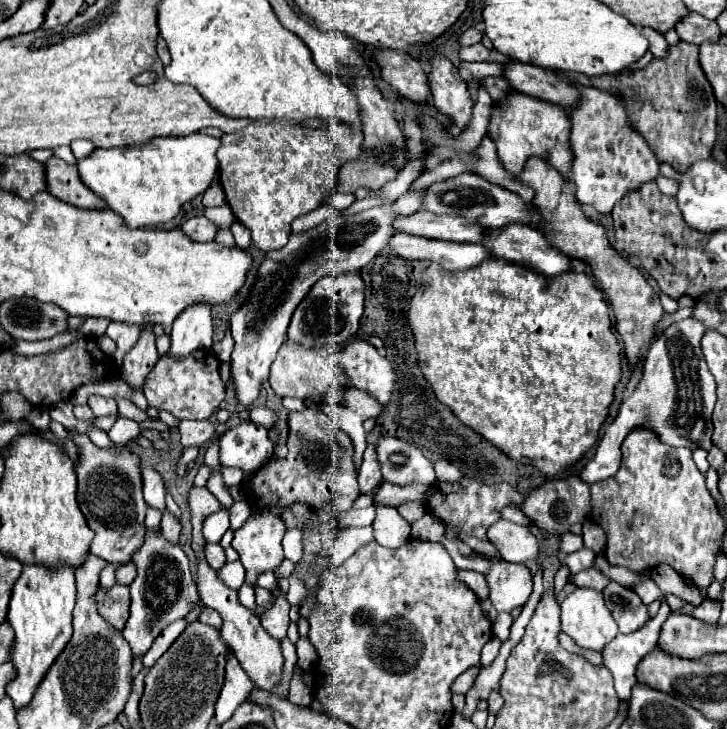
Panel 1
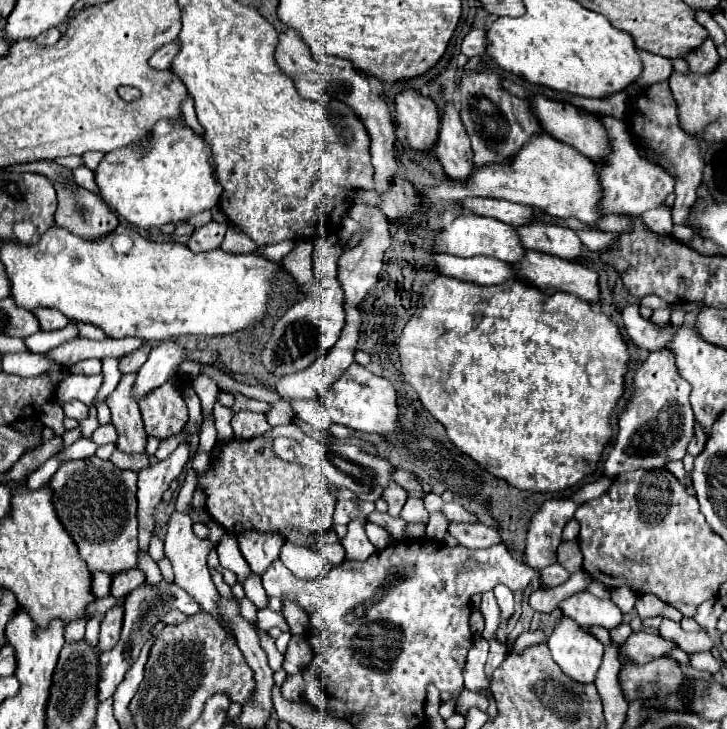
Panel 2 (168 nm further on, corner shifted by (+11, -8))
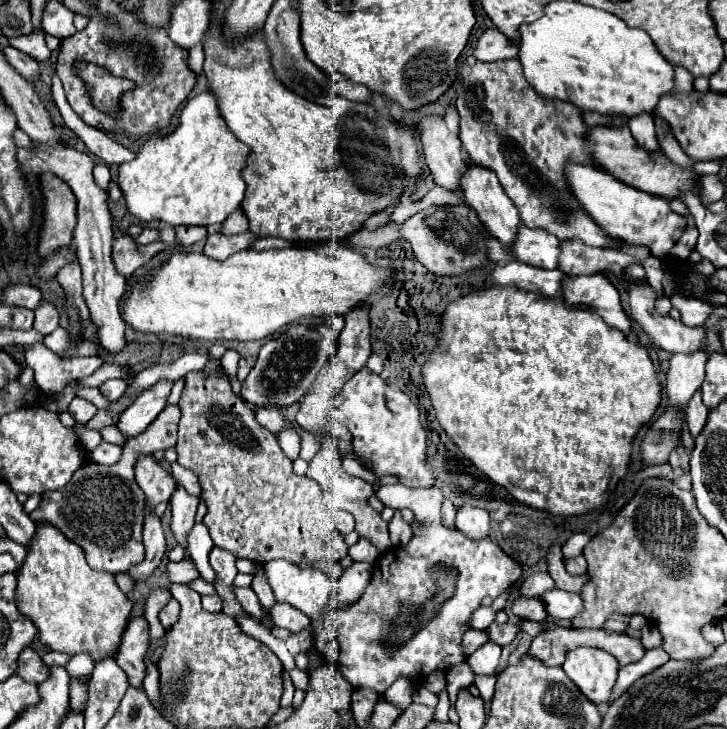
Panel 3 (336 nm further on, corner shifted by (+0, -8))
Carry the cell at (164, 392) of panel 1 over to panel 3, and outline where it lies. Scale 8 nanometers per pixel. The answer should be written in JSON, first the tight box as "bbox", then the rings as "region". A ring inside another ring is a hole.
{"bbox":[30,406,180,574],"region":[[[166,406],[164,412],[144,430],[144,434],[130,438],[124,446],[120,462],[112,466],[84,464],[78,468],[64,488],[44,492],[40,506],[30,514],[34,522],[50,522],[64,532],[72,542],[84,548],[86,560],[94,570],[106,570],[110,574],[128,572],[132,566],[144,560],[142,526],[144,526],[144,492],[134,480],[134,462],[138,452],[156,452],[176,446],[180,422],[180,406]]]}

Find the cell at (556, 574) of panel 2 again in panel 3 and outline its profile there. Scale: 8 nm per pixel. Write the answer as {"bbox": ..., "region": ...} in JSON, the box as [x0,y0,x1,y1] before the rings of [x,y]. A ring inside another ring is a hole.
{"bbox":[520,572,556,596],"region":[[[538,572],[534,576],[526,576],[520,582],[520,592],[522,596],[542,596],[544,592],[556,588],[556,582],[548,572]]]}

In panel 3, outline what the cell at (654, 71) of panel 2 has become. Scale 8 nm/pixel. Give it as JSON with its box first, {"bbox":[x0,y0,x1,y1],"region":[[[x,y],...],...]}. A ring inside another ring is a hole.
{"bbox":[674,66,694,92],"region":[[[674,66],[674,92],[688,92],[692,90],[694,78],[680,66]]]}

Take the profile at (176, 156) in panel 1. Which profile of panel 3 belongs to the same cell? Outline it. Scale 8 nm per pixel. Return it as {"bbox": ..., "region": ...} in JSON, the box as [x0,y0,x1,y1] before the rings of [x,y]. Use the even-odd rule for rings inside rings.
{"bbox":[118,90,248,226],"region":[[[210,90],[194,96],[180,112],[180,124],[172,134],[166,136],[150,136],[144,142],[136,158],[132,162],[124,162],[118,168],[118,186],[126,200],[128,210],[142,222],[164,220],[170,226],[178,224],[194,224],[194,226],[210,226],[224,222],[242,202],[246,184],[240,174],[244,166],[244,158],[248,154],[248,146],[240,144],[226,128],[222,116],[218,116],[216,100]]]}

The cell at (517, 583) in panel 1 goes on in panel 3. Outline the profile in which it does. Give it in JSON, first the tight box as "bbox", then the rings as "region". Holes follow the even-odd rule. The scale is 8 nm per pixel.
{"bbox":[464,630,488,656],"region":[[[470,630],[468,636],[464,636],[464,648],[468,648],[468,656],[484,642],[488,642],[488,630]]]}

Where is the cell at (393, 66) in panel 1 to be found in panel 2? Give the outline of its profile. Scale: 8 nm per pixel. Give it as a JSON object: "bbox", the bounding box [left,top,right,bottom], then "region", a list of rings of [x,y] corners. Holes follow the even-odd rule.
{"bbox":[397,90,439,152],"region":[[[413,90],[397,94],[397,120],[407,132],[407,142],[413,150],[431,152],[439,136],[439,108],[431,98],[421,98]]]}

